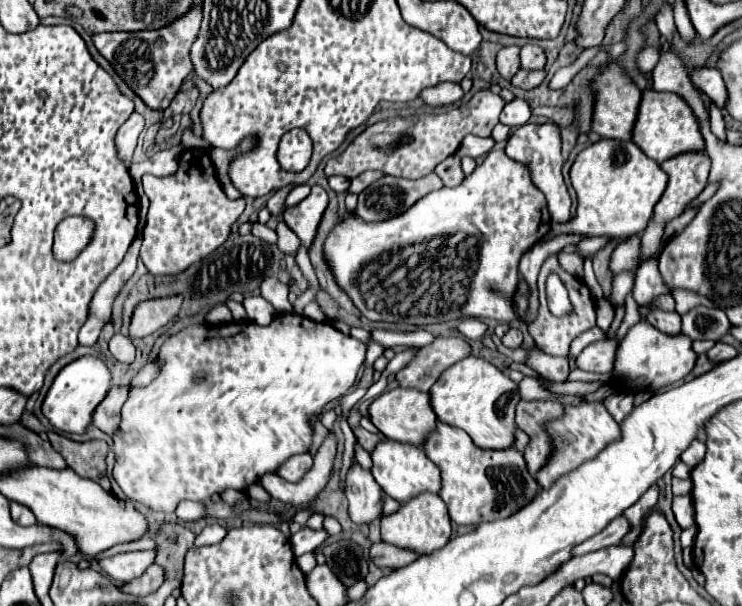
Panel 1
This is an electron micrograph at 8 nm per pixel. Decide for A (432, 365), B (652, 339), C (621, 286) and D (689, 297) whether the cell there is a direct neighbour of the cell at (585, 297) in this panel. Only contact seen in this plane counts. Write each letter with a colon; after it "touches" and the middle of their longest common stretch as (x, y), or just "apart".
A: apart
B: apart
C: apart
D: apart

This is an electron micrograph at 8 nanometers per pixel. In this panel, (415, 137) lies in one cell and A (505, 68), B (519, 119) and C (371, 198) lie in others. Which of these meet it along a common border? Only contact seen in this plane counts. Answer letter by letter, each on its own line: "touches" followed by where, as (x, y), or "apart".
A: apart
B: touches (500, 111)
C: touches (408, 178)

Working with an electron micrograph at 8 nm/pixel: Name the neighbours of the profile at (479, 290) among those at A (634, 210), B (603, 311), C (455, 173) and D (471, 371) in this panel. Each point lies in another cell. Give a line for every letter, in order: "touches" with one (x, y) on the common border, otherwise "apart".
A: touches (548, 231)
B: apart
C: touches (456, 185)
D: apart

